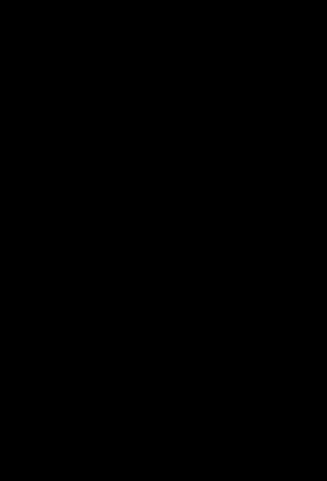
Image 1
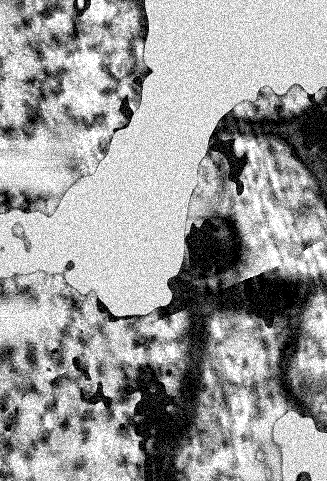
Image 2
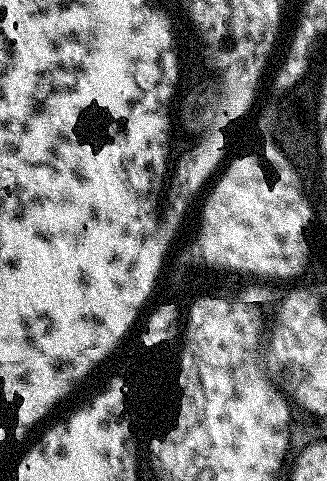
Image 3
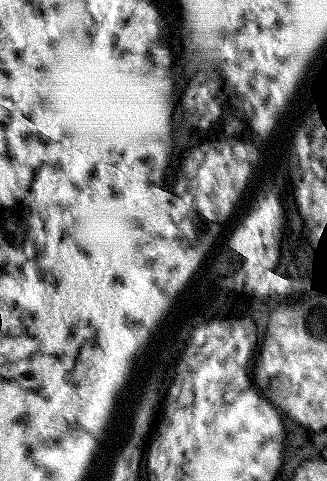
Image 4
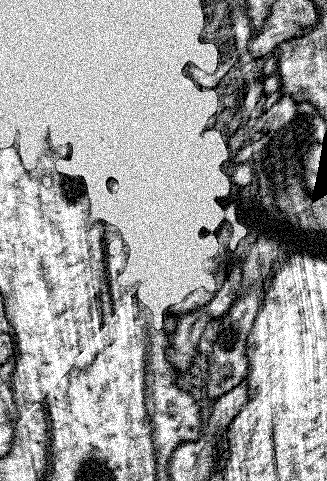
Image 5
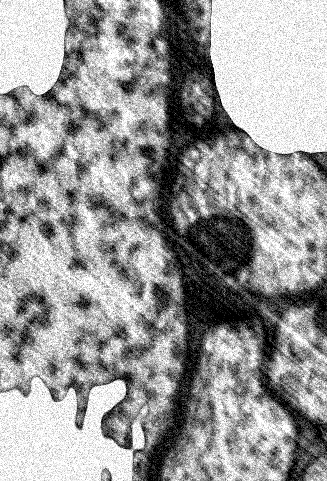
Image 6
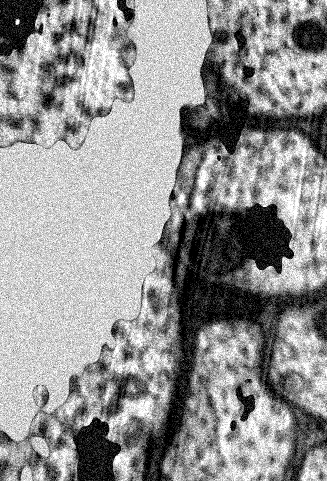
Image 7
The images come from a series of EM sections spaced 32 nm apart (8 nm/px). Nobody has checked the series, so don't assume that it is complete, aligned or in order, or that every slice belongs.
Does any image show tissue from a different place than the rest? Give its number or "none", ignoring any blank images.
5

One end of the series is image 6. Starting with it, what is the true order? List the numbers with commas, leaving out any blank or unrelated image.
6, 4, 7, 3, 2

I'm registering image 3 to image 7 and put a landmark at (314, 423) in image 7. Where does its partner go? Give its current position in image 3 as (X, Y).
(311, 419)

